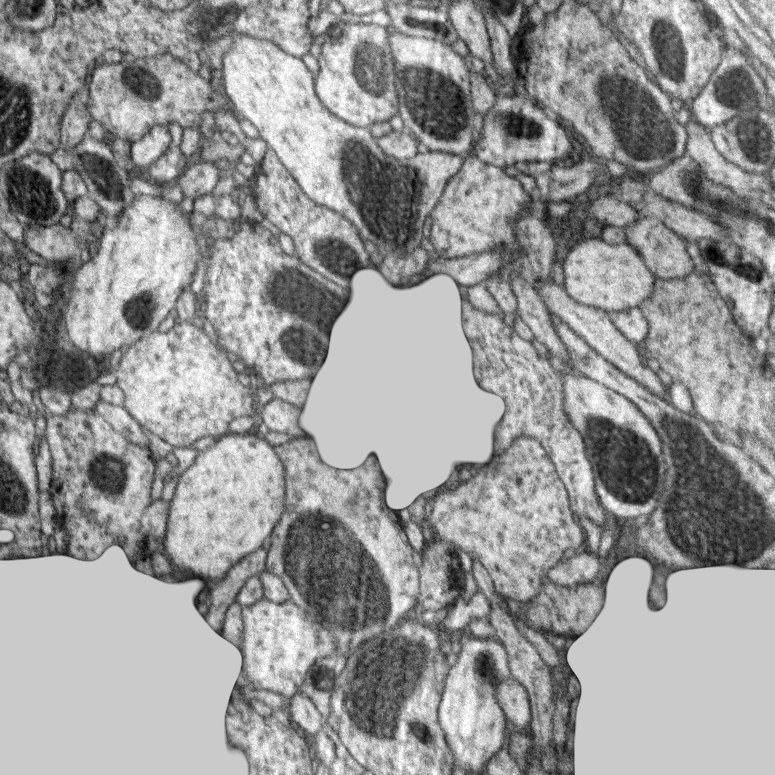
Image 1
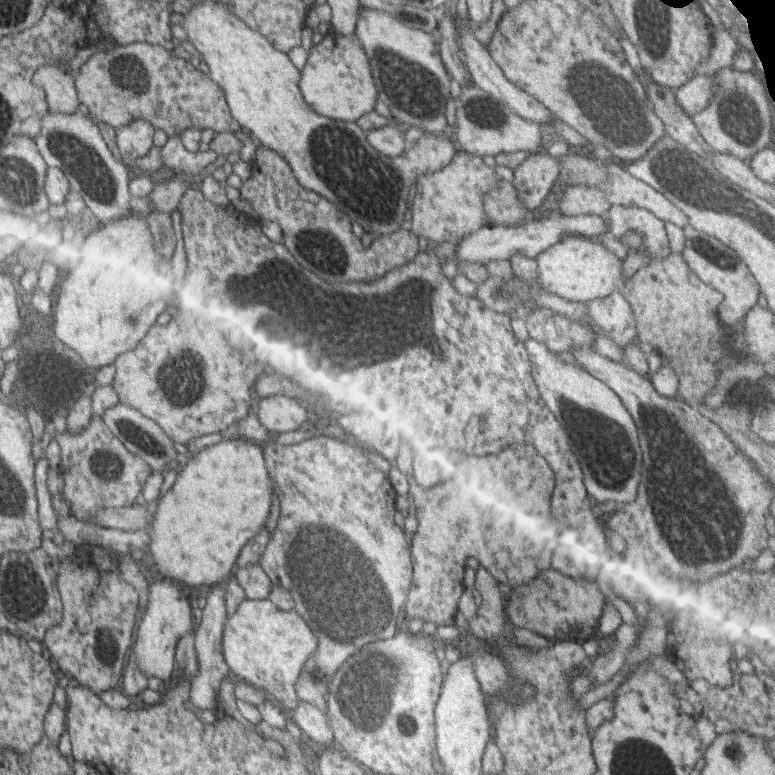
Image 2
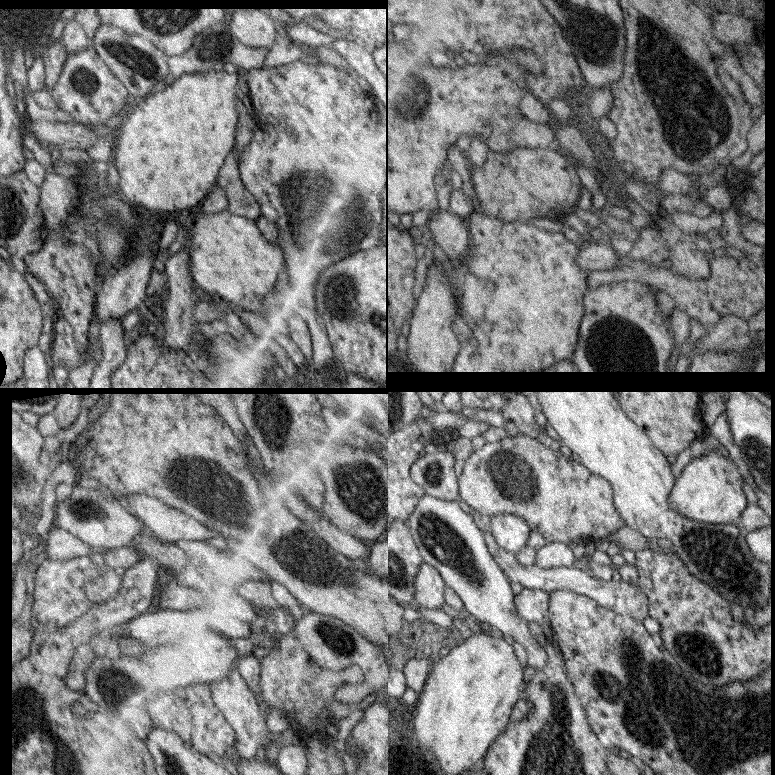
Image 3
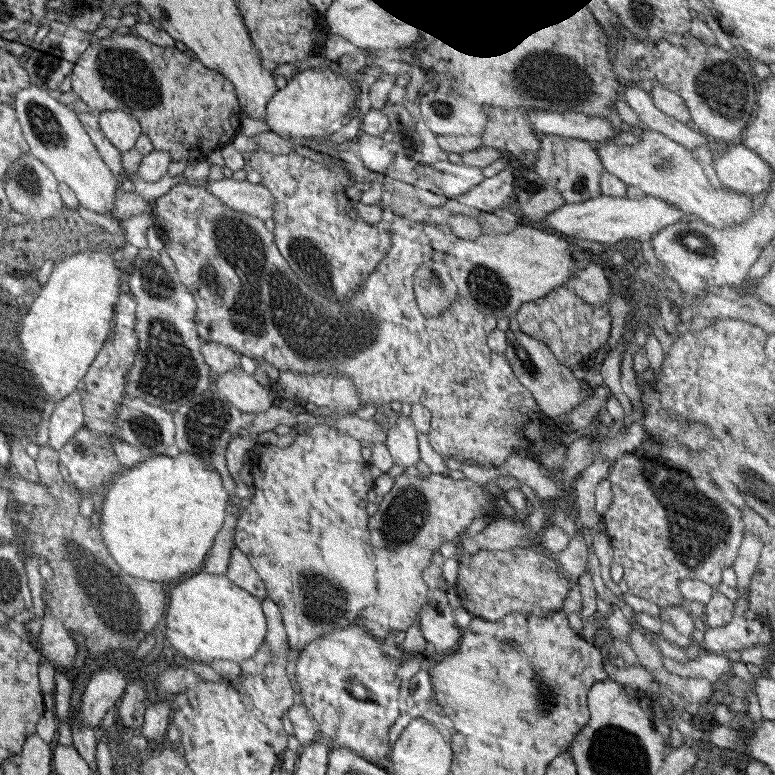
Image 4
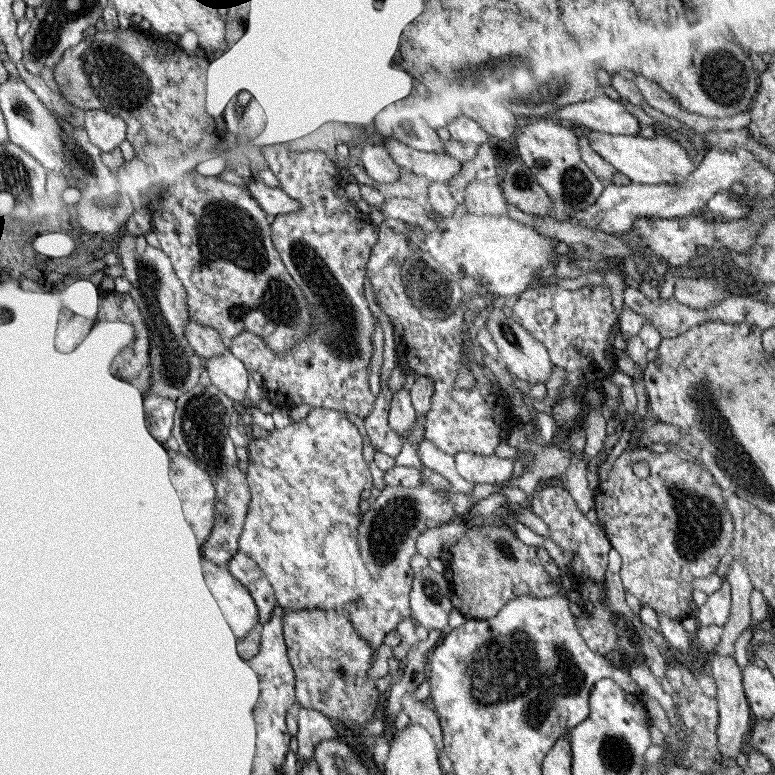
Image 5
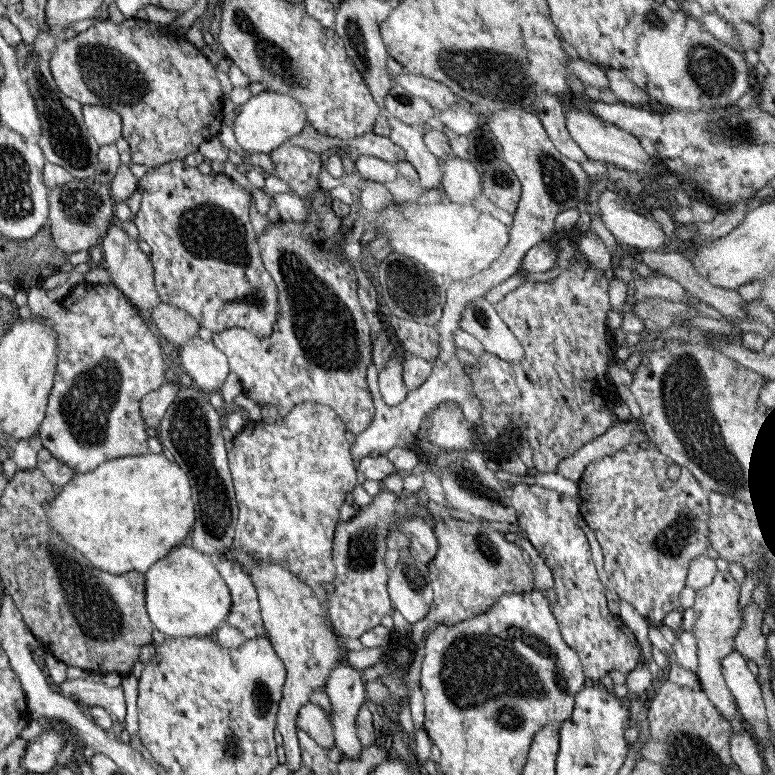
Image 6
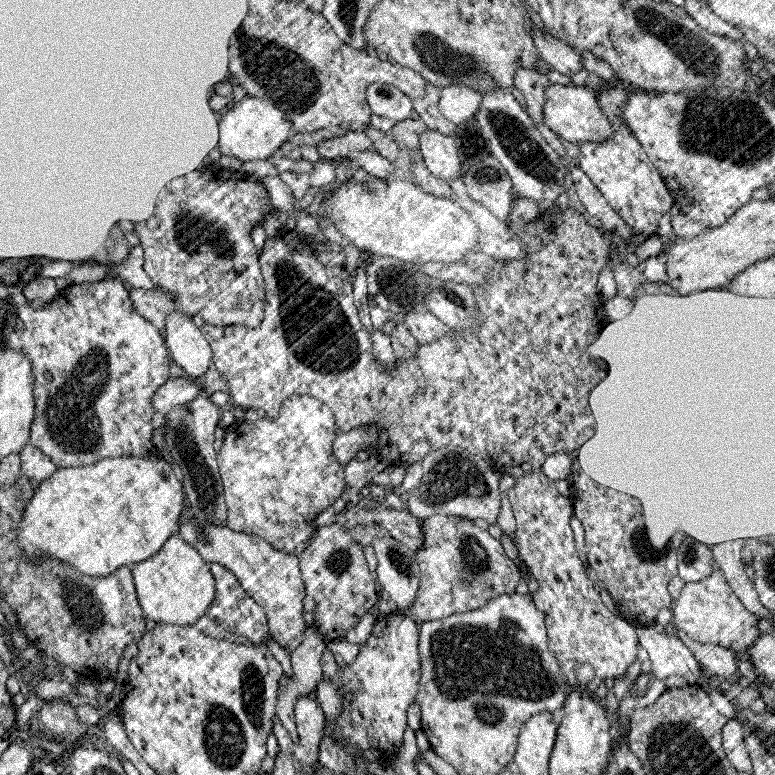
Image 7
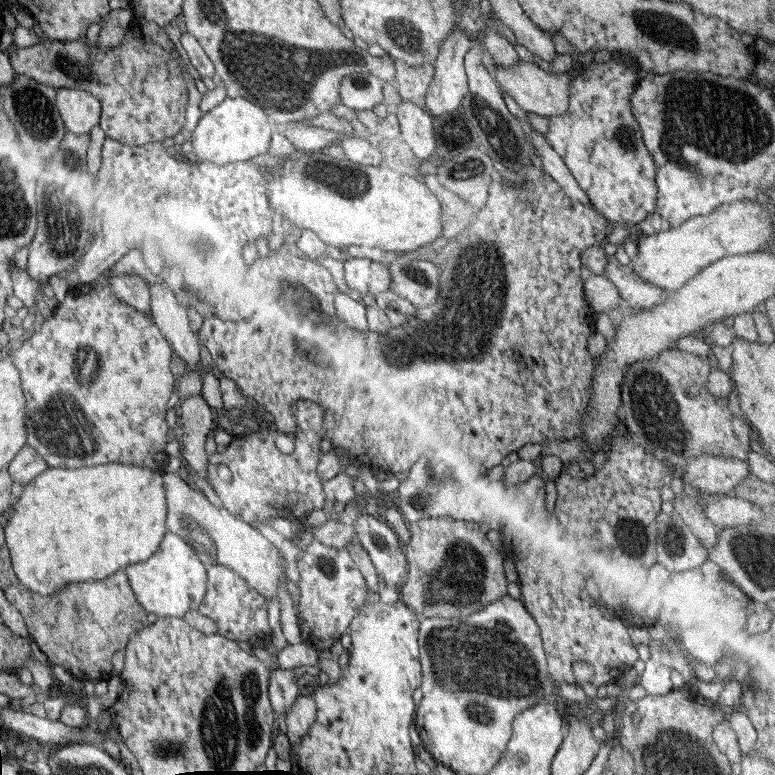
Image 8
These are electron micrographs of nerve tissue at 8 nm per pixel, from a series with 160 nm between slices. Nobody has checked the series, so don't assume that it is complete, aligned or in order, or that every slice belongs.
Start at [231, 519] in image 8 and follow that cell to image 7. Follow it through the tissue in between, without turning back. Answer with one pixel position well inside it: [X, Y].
[273, 578]

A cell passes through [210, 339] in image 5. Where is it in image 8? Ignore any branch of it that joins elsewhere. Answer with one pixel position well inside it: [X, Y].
[130, 288]

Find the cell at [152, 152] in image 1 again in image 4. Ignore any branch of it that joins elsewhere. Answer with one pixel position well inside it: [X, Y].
[122, 129]

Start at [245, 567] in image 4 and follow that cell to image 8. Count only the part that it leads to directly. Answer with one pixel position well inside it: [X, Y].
[241, 614]

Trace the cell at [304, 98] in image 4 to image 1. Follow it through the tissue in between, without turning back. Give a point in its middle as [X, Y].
[357, 81]

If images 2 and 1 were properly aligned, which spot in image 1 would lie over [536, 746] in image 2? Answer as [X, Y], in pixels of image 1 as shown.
[530, 743]

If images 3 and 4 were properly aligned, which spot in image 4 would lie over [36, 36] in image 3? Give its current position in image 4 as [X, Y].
[42, 409]

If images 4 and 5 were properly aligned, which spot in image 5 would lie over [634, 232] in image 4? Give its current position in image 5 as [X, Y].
[640, 230]

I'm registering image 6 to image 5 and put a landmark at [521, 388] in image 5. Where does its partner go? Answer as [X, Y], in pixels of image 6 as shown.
[515, 390]

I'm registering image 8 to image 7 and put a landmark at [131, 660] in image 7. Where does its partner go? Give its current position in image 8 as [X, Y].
[137, 664]

